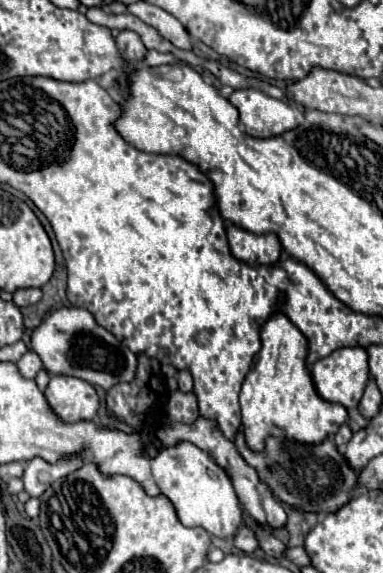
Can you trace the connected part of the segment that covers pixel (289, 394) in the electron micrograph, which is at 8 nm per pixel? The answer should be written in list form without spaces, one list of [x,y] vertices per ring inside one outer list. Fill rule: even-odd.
[[[274,312],[262,326],[260,340],[262,348],[256,354],[240,390],[242,424],[248,446],[252,450],[262,450],[264,440],[280,430],[288,440],[304,444],[320,444],[324,438],[336,434],[348,420],[348,412],[342,404],[332,404],[318,396],[306,364],[308,342],[304,334],[284,312]]]

